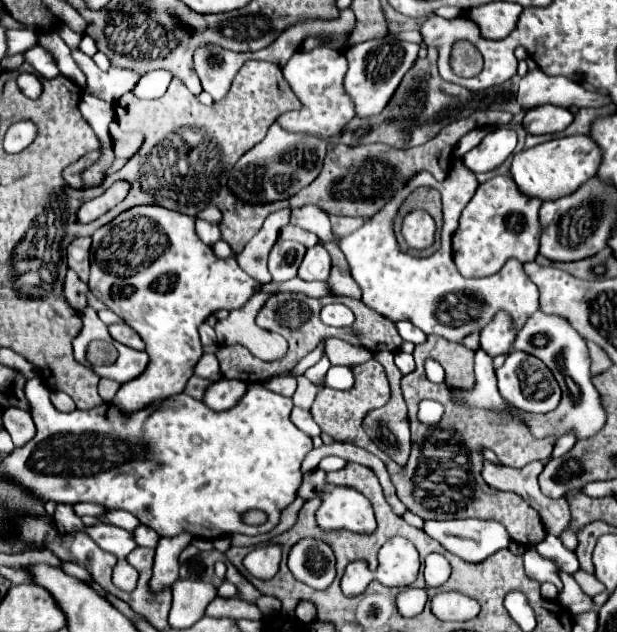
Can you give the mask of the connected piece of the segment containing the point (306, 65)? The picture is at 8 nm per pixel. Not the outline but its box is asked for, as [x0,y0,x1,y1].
[275,47,353,139]

